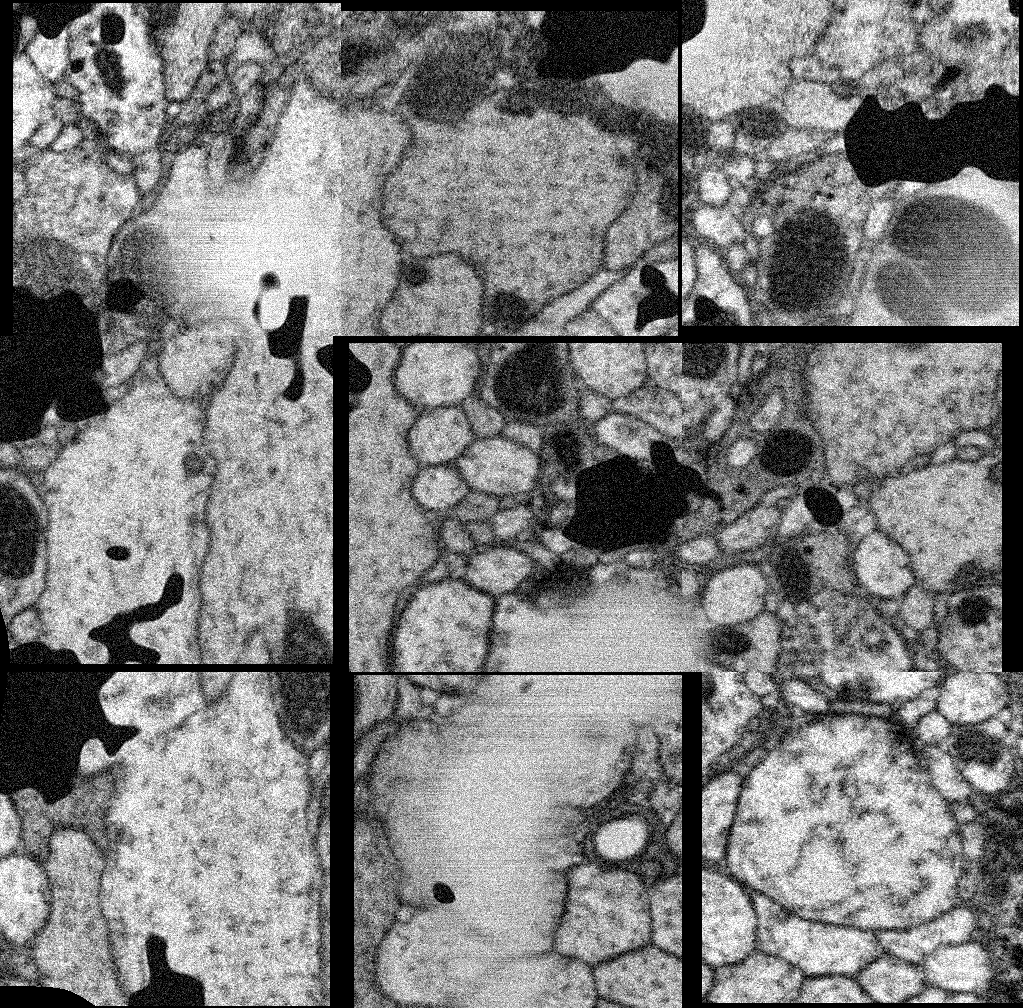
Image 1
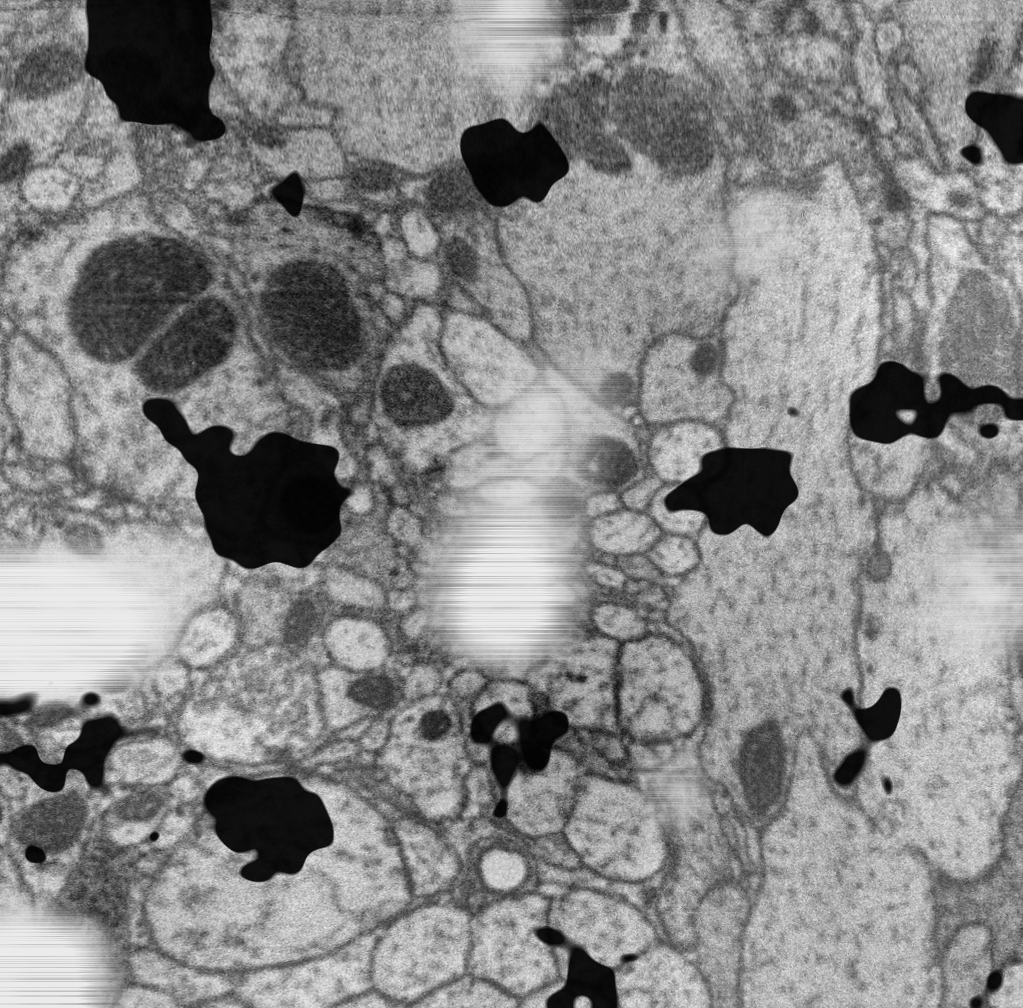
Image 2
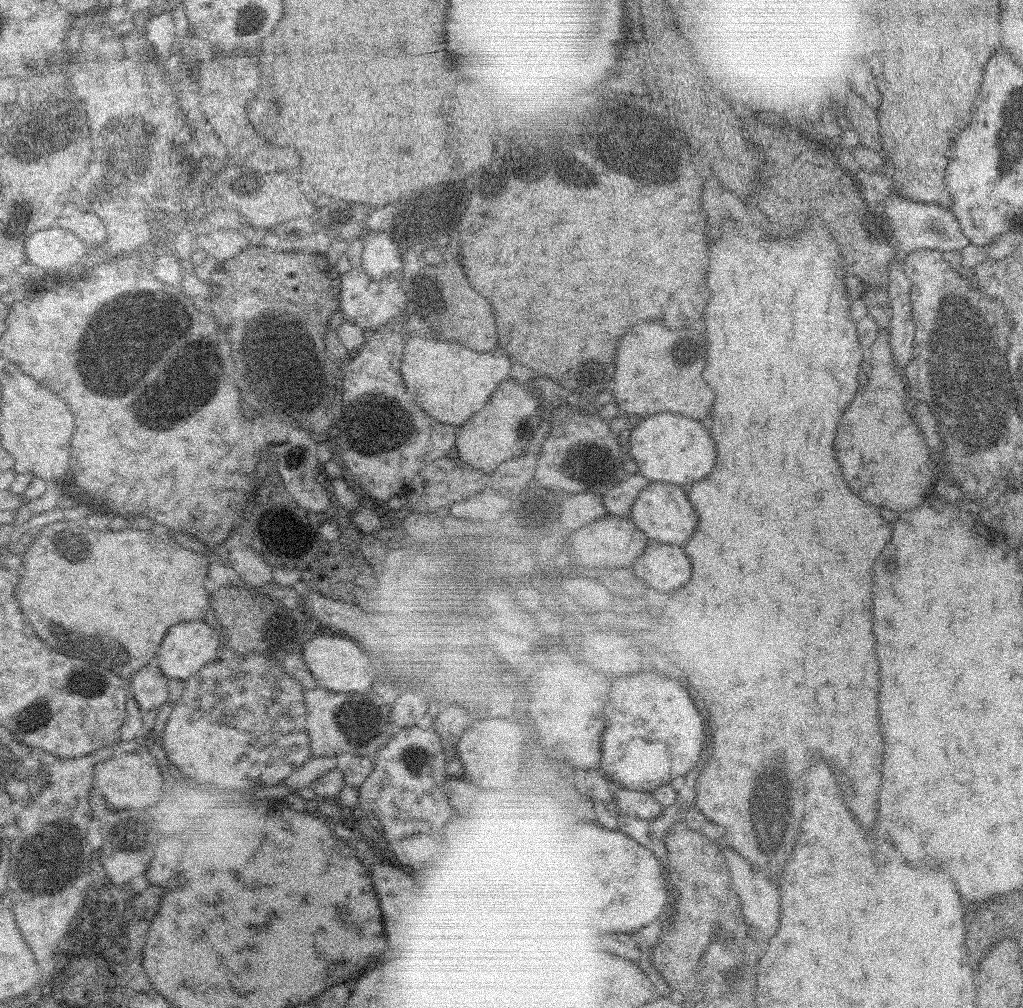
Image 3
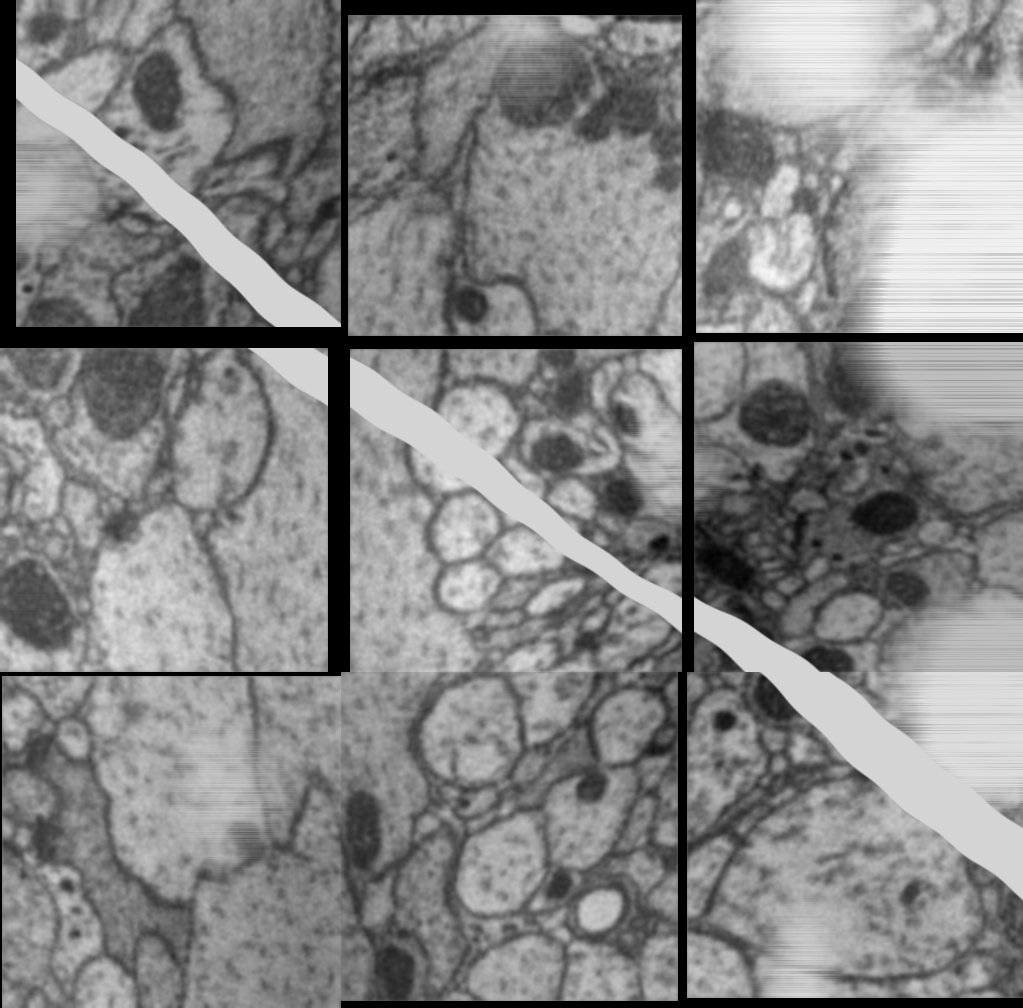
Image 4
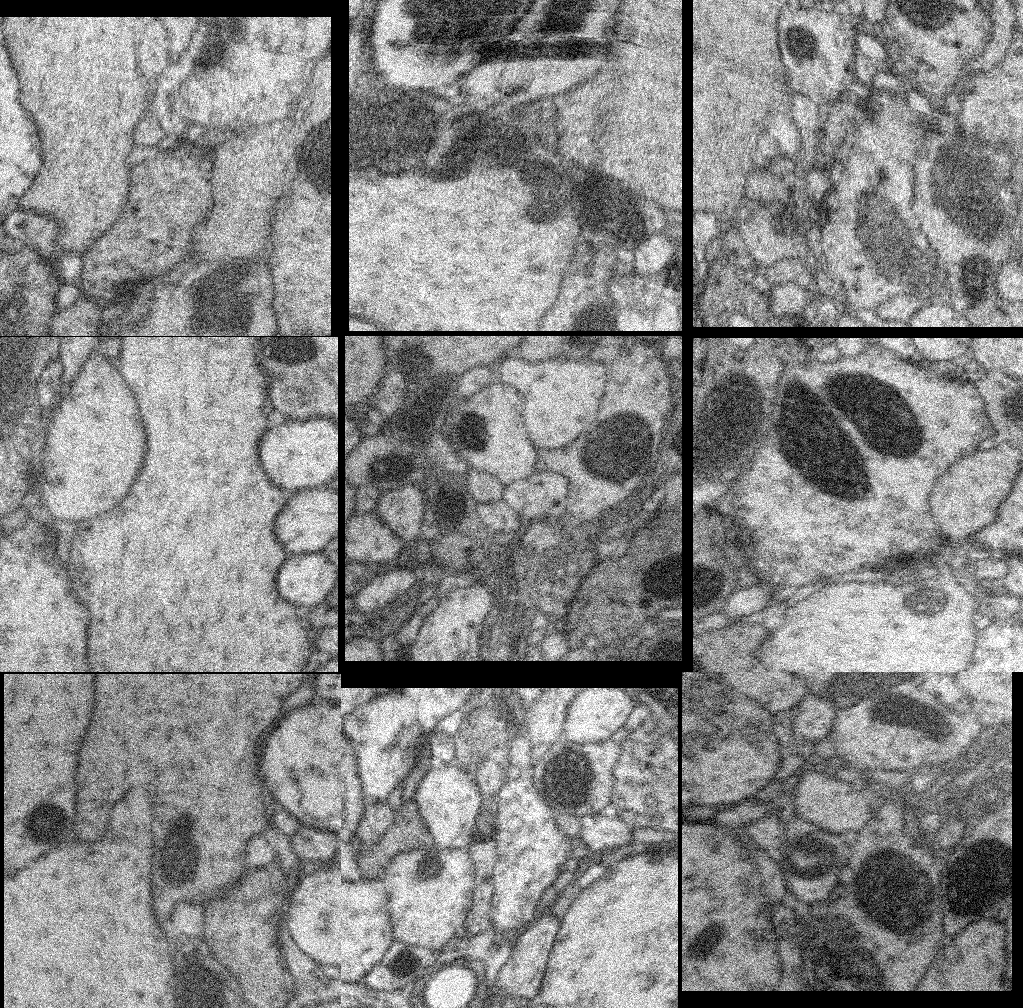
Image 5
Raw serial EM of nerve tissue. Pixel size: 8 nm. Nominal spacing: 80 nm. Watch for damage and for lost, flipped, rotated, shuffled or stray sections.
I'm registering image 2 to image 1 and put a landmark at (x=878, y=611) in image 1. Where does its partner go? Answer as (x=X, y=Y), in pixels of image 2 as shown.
(x=211, y=675)

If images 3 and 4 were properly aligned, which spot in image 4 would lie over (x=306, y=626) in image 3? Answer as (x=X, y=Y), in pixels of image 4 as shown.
(x=880, y=588)

